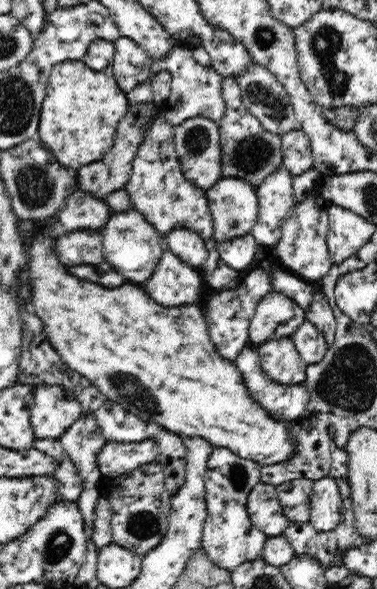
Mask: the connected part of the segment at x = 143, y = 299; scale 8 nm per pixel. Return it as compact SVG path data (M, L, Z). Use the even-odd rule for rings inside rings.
M42 232L31 238L26 280L32 287L31 308L44 323L48 341L68 368L90 380L106 399L182 438L205 438L214 449L218 446L227 448L236 456L260 466L276 465L294 456L296 441L290 437L289 422L272 417L250 397L238 367L216 351L199 305L166 308L152 300L139 284L124 283L120 288L108 290L105 286L74 277L60 262L54 242L55 239Z

